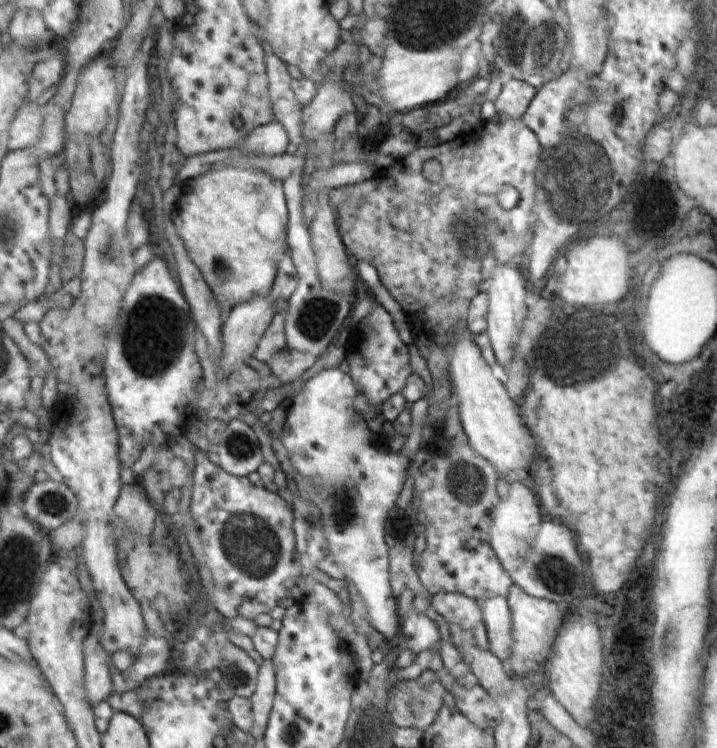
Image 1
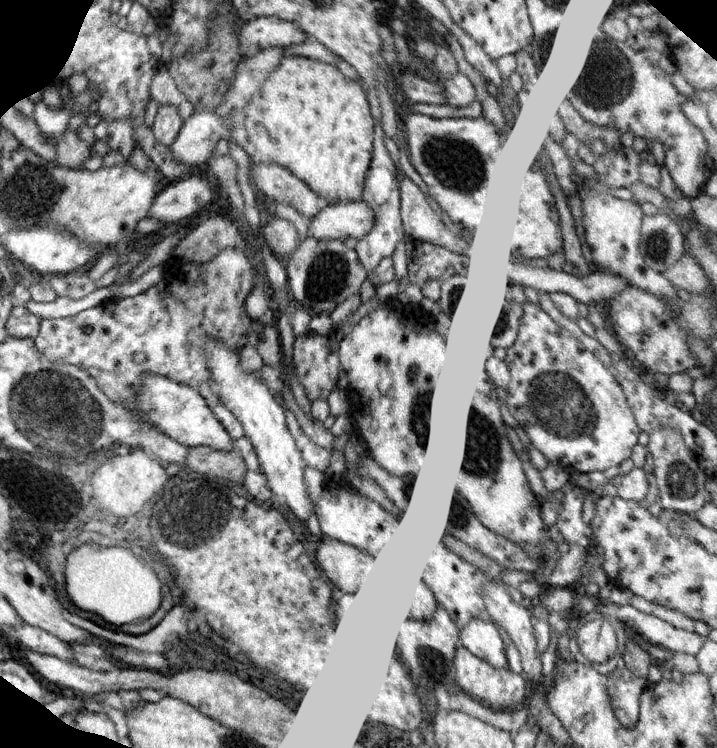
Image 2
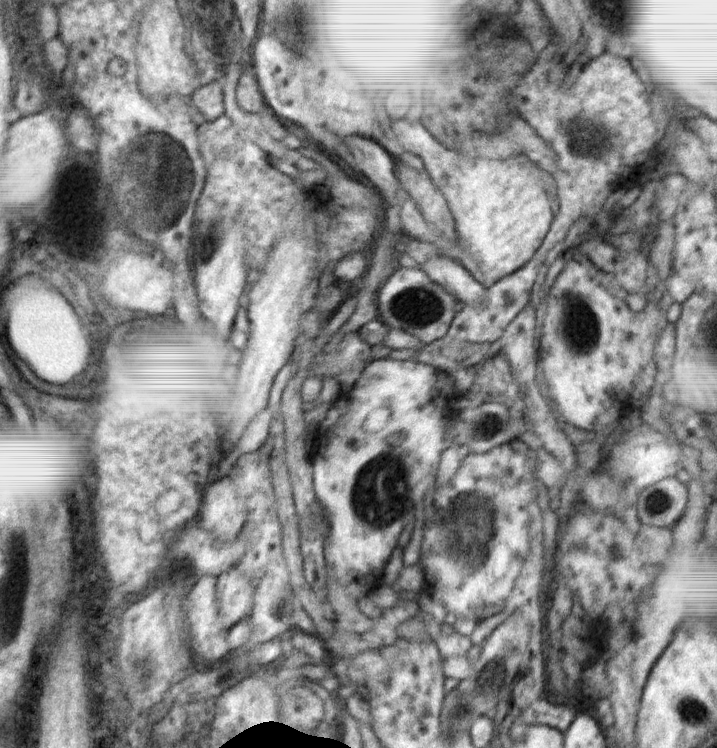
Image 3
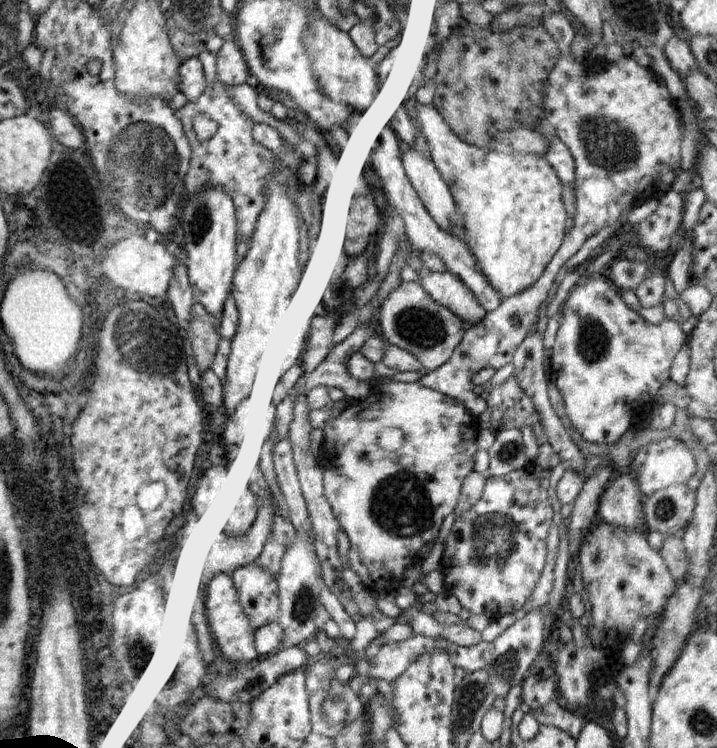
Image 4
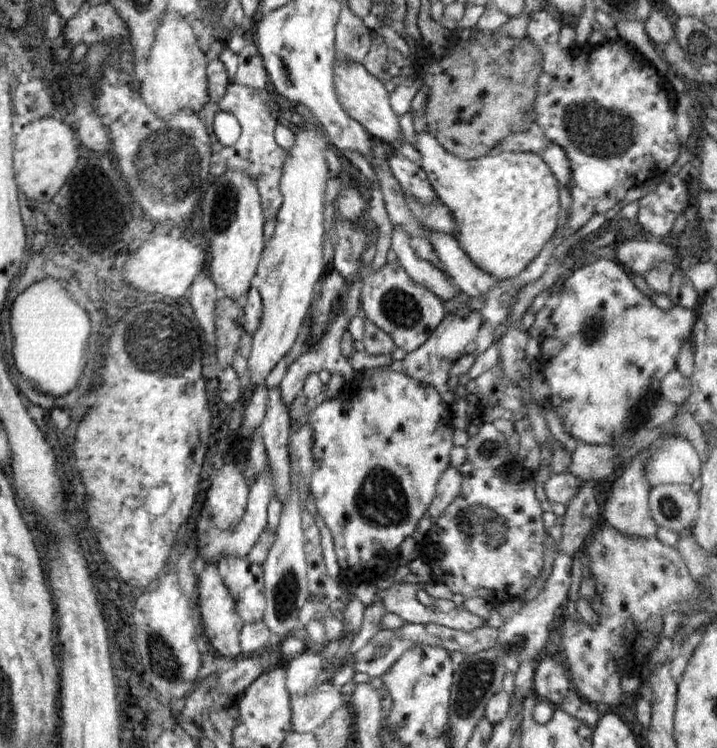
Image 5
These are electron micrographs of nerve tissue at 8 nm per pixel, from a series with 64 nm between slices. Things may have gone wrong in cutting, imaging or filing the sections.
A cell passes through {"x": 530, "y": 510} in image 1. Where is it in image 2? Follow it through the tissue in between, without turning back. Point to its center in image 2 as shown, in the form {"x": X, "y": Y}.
{"x": 351, "y": 569}

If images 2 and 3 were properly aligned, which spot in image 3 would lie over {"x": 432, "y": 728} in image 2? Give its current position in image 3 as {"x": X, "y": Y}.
{"x": 130, "y": 605}

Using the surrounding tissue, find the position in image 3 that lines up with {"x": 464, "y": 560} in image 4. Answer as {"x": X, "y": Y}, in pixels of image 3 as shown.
{"x": 445, "y": 546}

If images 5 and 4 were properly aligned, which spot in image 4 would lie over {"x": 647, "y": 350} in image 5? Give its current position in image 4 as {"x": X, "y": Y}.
{"x": 644, "y": 362}

